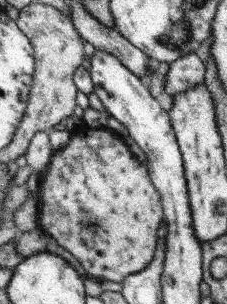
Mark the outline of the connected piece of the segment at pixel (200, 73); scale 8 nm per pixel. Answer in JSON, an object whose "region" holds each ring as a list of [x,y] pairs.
{"region":[[[195,53],[182,56],[172,62],[167,75],[167,84],[165,84],[165,92],[171,100],[170,108],[174,105],[176,94],[186,92],[191,87],[206,84],[206,74],[205,62]]]}

